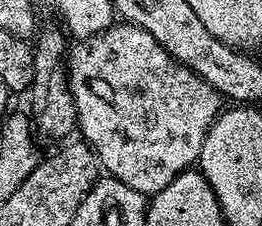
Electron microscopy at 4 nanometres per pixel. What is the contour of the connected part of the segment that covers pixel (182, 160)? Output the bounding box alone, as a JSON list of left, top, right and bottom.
[66,24,222,196]

